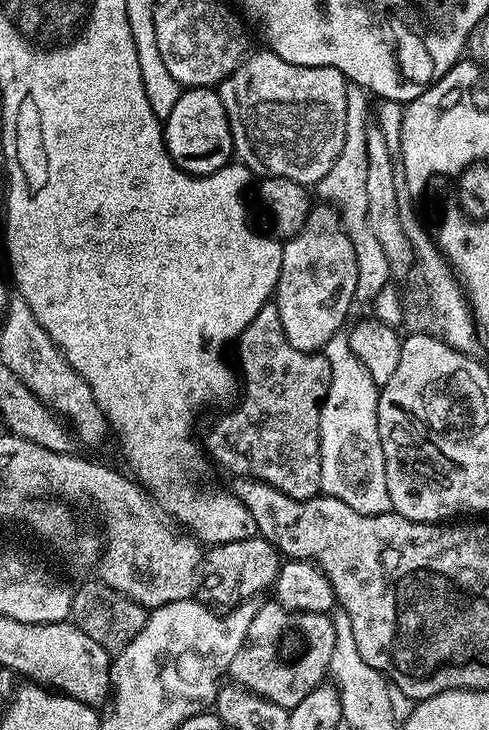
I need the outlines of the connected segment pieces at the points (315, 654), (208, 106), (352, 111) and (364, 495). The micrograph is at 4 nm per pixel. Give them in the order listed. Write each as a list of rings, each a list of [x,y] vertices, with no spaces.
[[[275,602],[261,603],[254,614],[254,622],[250,622],[248,641],[242,646],[242,650],[238,650],[232,663],[231,679],[254,694],[290,710],[298,706],[298,702],[302,702],[302,698],[306,698],[310,690],[325,683],[332,667],[335,641],[336,631],[331,615],[323,612],[292,612]]]
[[[215,87],[210,88],[184,88],[181,91],[178,102],[174,102],[174,110],[170,118],[162,121],[164,129],[164,145],[168,148],[170,158],[184,172],[191,176],[208,176],[225,168],[233,159],[232,135],[230,134],[230,122],[226,114],[226,106],[222,106],[222,98]]]
[[[349,83],[346,90],[346,138],[342,142],[342,154],[334,158],[334,166],[326,170],[326,174],[314,186],[314,192],[320,195],[321,201],[333,205],[340,213],[340,221],[354,246],[354,258],[358,260],[358,286],[356,287],[356,300],[376,300],[372,304],[375,319],[389,324],[391,328],[399,329],[404,320],[404,304],[400,296],[392,288],[384,288],[388,284],[388,276],[393,275],[390,262],[386,258],[386,250],[374,238],[370,226],[366,222],[366,134],[370,127],[370,108],[368,112],[369,93],[356,84]]]
[[[337,334],[322,350],[322,355],[332,363],[330,390],[320,411],[320,461],[322,482],[320,491],[325,496],[337,496],[350,510],[358,510],[361,516],[377,516],[392,511],[390,490],[386,490],[386,458],[382,454],[382,438],[378,434],[378,398],[380,388],[374,382],[370,370],[362,366],[354,354],[351,339]]]

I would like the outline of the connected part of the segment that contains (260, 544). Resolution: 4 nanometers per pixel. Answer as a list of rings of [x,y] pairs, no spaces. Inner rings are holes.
[[[259,534],[238,542],[211,545],[202,556],[198,573],[198,585],[200,584],[201,592],[199,595],[209,605],[231,610],[237,604],[256,598],[252,596],[258,595],[259,592],[264,592],[267,588],[269,591],[276,583],[281,563],[280,549]],[[216,604],[221,604],[221,606]]]

